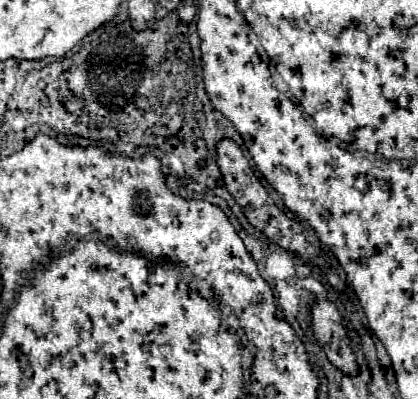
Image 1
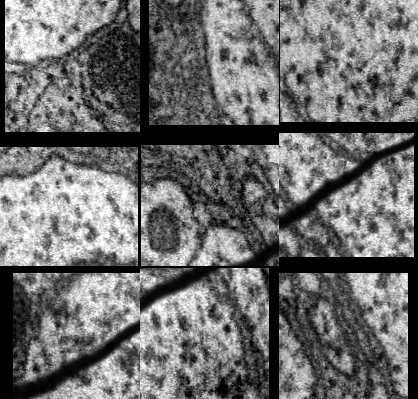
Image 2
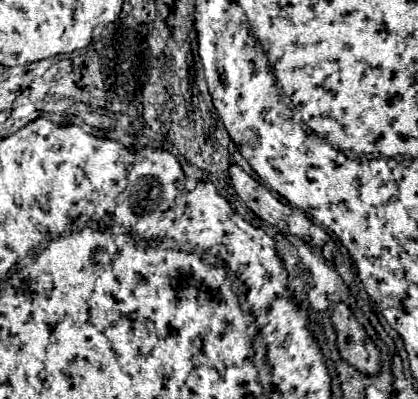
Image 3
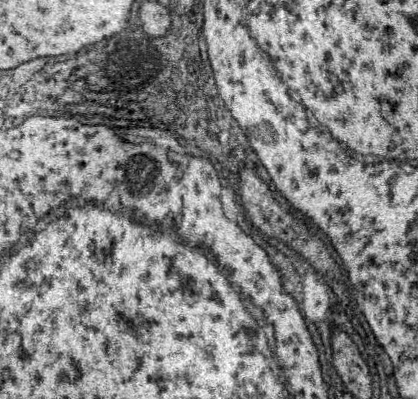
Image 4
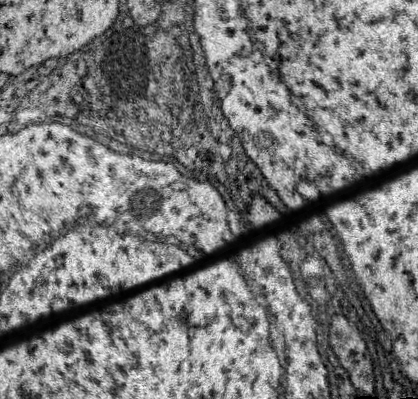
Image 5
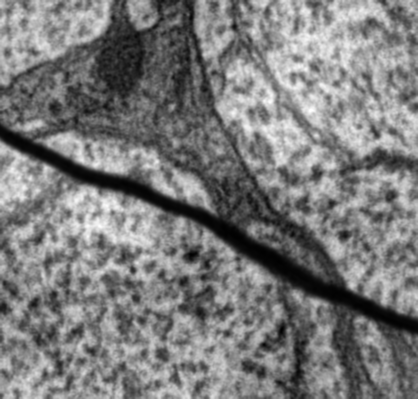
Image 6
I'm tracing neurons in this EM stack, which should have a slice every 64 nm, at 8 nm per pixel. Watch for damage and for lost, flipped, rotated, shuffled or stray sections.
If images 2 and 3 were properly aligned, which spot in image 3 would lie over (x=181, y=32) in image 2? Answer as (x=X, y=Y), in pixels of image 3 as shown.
(x=175, y=32)

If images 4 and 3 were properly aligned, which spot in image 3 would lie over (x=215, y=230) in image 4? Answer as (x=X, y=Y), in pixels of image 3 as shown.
(x=223, y=227)

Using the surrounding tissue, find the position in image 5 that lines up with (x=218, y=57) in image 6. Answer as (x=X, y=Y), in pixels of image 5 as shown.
(x=227, y=59)

